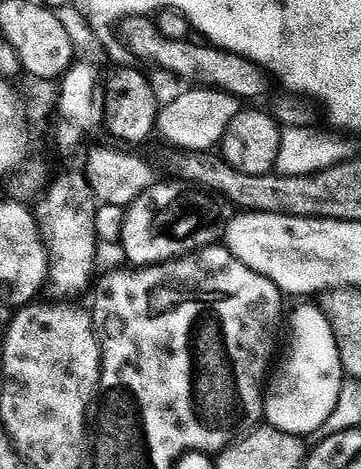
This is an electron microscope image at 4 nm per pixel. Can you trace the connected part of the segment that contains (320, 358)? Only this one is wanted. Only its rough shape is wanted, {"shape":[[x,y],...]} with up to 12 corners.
{"shape":[[323,310],[293,316],[291,356],[265,403],[272,428],[317,434],[345,373]]}

